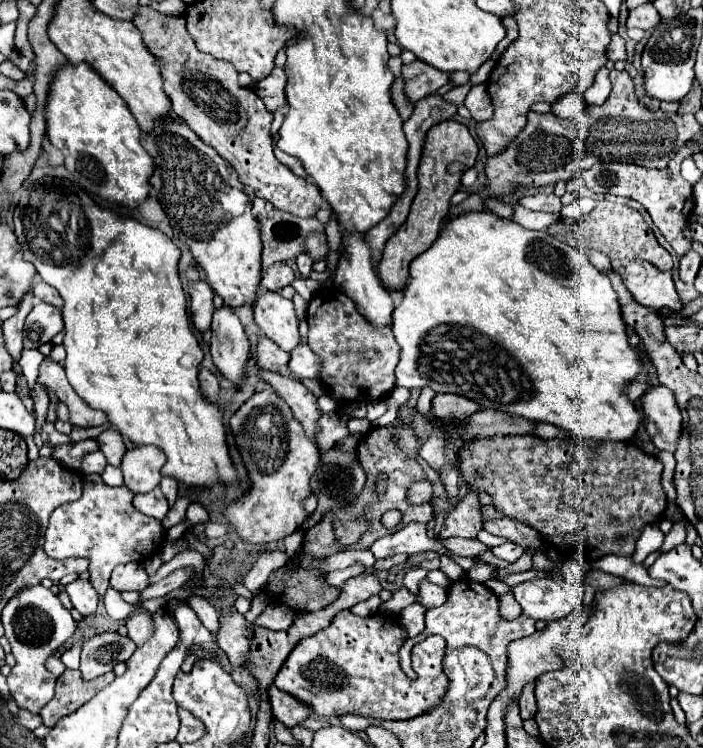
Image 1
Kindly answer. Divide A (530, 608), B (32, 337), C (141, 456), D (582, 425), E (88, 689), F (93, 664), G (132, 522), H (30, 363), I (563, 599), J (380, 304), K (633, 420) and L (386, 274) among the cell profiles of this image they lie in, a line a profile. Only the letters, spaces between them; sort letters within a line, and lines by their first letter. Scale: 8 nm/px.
A I
B
C
D K
E
F
G
H
J
L

